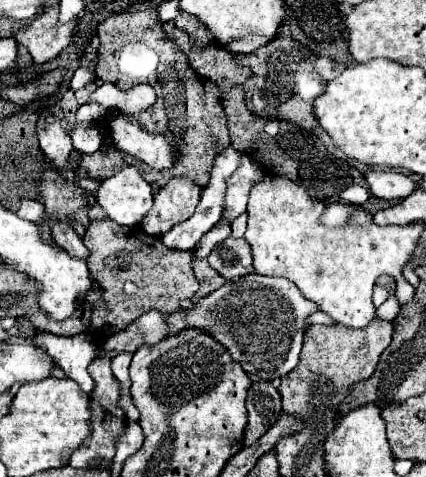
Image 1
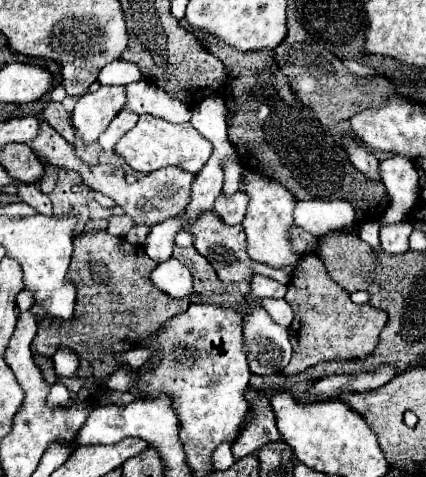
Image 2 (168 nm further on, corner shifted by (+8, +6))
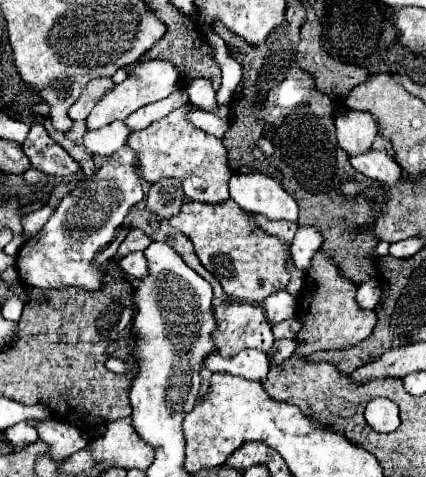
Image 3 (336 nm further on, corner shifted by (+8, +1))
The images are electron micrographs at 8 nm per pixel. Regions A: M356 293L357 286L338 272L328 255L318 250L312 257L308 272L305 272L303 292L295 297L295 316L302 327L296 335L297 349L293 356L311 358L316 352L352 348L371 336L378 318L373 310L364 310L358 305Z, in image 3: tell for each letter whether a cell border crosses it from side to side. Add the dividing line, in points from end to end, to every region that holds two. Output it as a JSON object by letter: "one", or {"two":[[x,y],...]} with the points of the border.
{"A":"one"}

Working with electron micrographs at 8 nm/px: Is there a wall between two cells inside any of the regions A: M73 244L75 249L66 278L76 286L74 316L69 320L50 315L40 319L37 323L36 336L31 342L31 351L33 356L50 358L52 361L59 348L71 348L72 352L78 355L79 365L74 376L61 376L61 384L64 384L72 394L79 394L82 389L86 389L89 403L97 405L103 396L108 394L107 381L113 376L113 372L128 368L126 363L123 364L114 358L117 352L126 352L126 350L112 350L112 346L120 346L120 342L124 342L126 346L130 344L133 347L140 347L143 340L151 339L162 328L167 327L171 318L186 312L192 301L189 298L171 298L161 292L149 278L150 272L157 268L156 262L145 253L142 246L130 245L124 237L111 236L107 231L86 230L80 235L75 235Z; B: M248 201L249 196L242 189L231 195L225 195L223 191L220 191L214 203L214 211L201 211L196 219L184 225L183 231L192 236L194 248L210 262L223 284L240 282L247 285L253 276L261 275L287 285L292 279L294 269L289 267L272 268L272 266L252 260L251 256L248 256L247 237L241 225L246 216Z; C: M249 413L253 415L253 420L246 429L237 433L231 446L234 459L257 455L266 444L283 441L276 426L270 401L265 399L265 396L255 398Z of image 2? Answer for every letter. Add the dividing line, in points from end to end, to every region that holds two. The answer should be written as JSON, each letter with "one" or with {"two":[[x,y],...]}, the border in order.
{"A":"one","B":{"two":[[213,212],[225,223],[240,224]]},"C":"one"}

